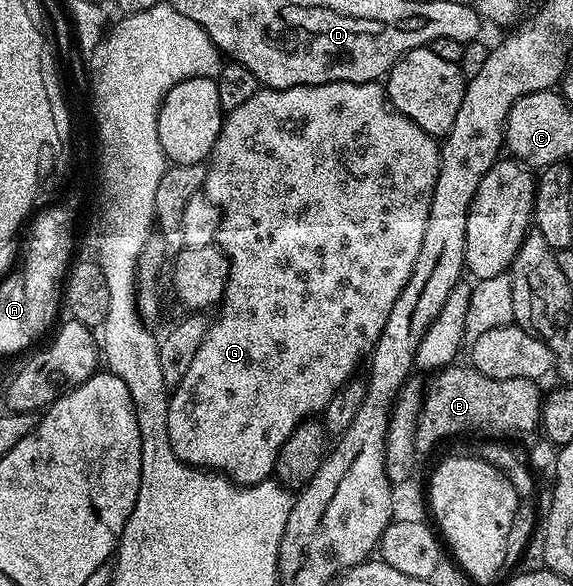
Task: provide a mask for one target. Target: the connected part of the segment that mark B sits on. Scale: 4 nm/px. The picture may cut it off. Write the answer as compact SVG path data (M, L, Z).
M473 365L443 367L433 376L425 388L420 409L420 421L416 425L416 449L419 456L433 449L437 443L450 439L453 435L474 435L470 437L510 437L506 435L530 435L539 430L542 421L542 401L544 391L532 379L493 379L480 373Z

